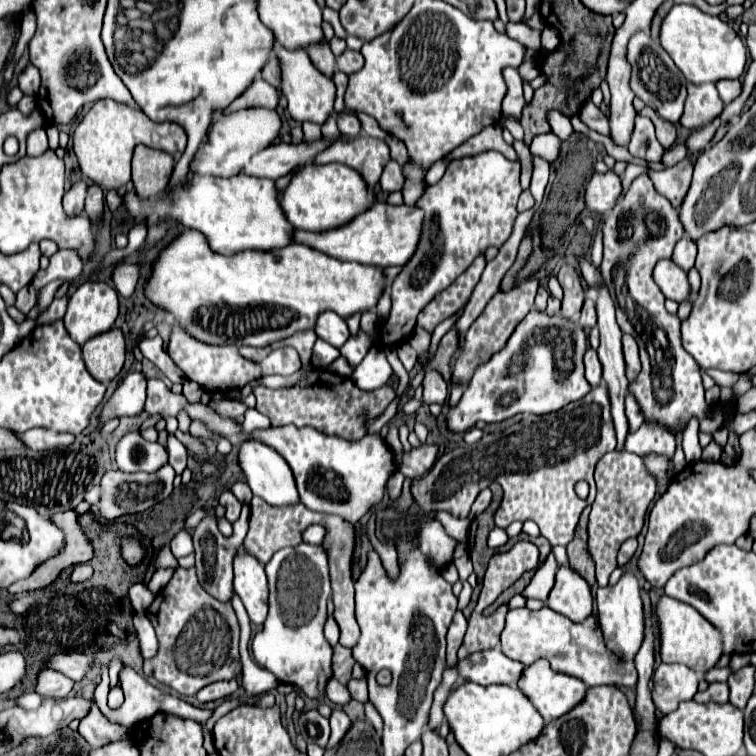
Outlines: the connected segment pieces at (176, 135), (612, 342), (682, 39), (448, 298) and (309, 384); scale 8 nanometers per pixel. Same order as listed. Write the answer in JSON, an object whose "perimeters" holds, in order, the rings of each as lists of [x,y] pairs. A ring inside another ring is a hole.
{"perimeters":[[[[104,98],[92,104],[92,108],[84,114],[72,134],[72,150],[78,158],[80,172],[92,180],[94,184],[102,186],[104,190],[120,190],[130,182],[130,160],[132,150],[136,144],[146,144],[150,148],[160,148],[170,154],[184,152],[186,148],[186,132],[180,124],[174,122],[152,122],[144,112],[120,104],[116,100]]],[[[600,282],[596,286],[596,312],[598,312],[598,328],[600,328],[600,346],[598,346],[598,356],[602,362],[602,378],[608,384],[610,390],[610,402],[612,402],[612,418],[614,418],[614,426],[616,426],[616,436],[618,436],[618,448],[616,450],[624,450],[624,438],[628,436],[628,424],[626,424],[626,414],[624,414],[624,396],[626,396],[626,374],[624,374],[624,360],[622,360],[622,330],[616,324],[616,316],[614,316],[614,302],[608,294],[608,288],[604,282]]],[[[690,4],[672,6],[660,26],[660,44],[680,68],[684,78],[692,84],[718,82],[722,78],[740,78],[748,62],[746,46],[734,28],[722,22],[718,16],[710,16]]],[[[484,252],[476,256],[476,260],[470,264],[470,268],[446,290],[440,292],[418,316],[418,326],[424,328],[426,332],[434,332],[434,328],[446,320],[448,316],[452,316],[454,312],[458,312],[470,298],[470,292],[474,290],[474,286],[478,284],[482,272],[486,268],[486,258]]],[[[302,330],[296,332],[290,338],[284,338],[280,342],[274,342],[266,348],[252,348],[252,346],[242,346],[238,352],[240,356],[244,356],[246,360],[252,362],[260,362],[264,360],[264,356],[268,352],[272,352],[274,348],[280,346],[294,346],[300,352],[302,358],[302,370],[304,376],[290,388],[286,390],[270,390],[266,386],[254,386],[252,392],[256,396],[256,410],[262,412],[264,416],[270,418],[272,426],[286,426],[286,424],[294,424],[294,426],[314,426],[322,432],[330,432],[330,434],[338,434],[342,438],[350,438],[350,440],[358,440],[368,432],[368,422],[378,418],[388,404],[396,398],[396,390],[392,386],[382,386],[378,390],[360,390],[352,378],[346,376],[338,376],[334,372],[328,370],[314,370],[310,368],[310,358],[312,358],[312,346],[316,342],[316,332],[314,330]]]]}

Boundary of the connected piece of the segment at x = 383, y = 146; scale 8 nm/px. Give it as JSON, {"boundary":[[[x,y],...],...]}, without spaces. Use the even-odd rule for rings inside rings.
{"boundary":[[[358,136],[352,142],[338,142],[326,152],[322,152],[314,162],[340,162],[354,168],[366,182],[366,188],[374,188],[380,182],[380,174],[390,160],[390,148],[384,140]]]}

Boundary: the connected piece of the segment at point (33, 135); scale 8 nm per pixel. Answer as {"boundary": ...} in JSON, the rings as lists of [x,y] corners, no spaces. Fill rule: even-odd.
{"boundary":[[[36,128],[34,132],[30,132],[26,146],[28,146],[28,156],[38,156],[38,154],[46,152],[48,144],[40,144],[40,128]]]}

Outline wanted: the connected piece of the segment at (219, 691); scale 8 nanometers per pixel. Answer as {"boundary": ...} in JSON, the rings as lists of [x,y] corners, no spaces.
{"boundary":[[[222,680],[222,682],[214,682],[206,688],[202,688],[202,692],[198,692],[198,702],[212,702],[212,700],[220,700],[220,698],[228,698],[238,690],[238,682],[236,680]]]}

